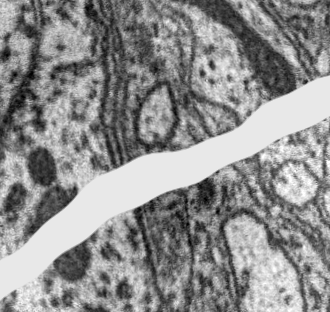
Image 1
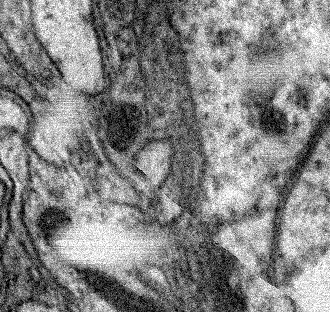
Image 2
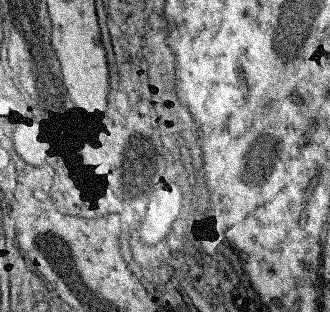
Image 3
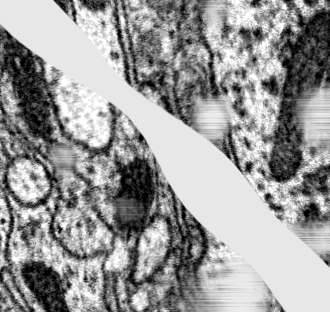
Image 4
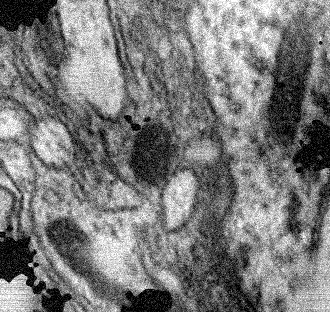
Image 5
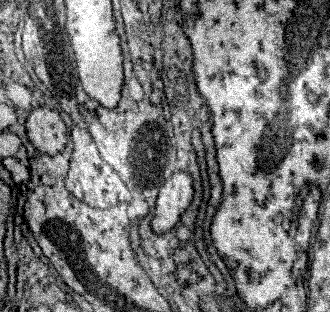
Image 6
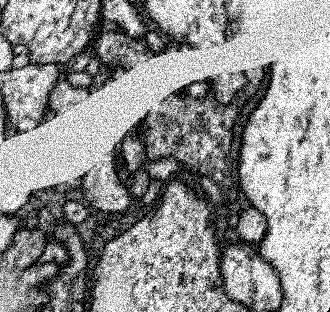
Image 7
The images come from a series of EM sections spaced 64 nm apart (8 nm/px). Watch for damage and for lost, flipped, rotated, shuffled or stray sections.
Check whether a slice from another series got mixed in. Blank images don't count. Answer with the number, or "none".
7

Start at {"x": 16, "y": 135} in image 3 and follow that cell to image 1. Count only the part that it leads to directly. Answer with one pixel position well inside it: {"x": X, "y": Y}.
{"x": 291, "y": 181}

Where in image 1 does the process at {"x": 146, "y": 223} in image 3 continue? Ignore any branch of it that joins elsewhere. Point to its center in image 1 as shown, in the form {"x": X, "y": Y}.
{"x": 155, "y": 118}

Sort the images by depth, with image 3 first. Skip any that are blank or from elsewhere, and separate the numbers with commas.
3, 6, 4, 5, 2, 1

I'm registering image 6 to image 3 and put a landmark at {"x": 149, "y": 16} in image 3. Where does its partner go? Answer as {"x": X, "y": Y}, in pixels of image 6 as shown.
{"x": 164, "y": 6}

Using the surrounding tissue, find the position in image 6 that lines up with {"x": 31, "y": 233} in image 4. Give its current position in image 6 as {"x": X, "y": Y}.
{"x": 52, "y": 187}

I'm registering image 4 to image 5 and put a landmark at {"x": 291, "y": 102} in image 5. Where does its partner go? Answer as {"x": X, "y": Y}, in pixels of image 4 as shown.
{"x": 296, "y": 126}

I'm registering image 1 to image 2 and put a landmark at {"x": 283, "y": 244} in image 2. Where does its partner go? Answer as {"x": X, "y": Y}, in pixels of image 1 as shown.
{"x": 27, "y": 46}

